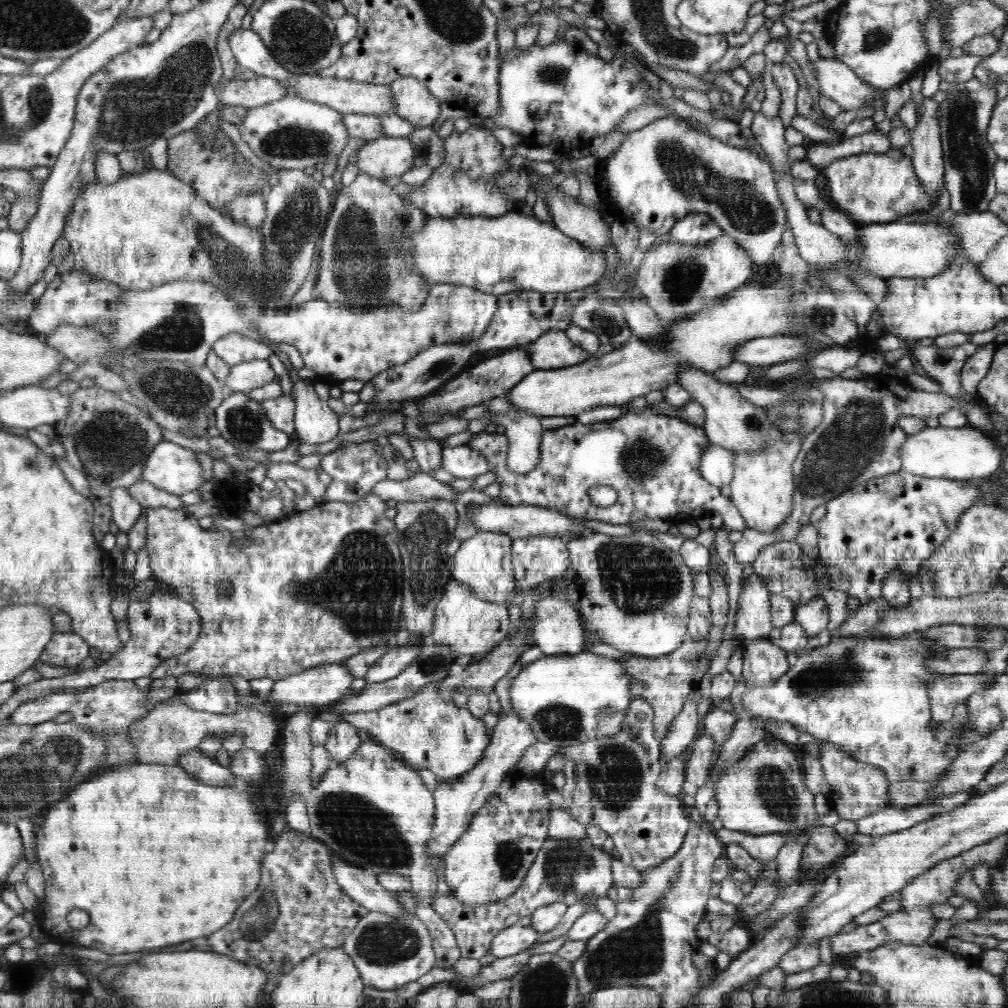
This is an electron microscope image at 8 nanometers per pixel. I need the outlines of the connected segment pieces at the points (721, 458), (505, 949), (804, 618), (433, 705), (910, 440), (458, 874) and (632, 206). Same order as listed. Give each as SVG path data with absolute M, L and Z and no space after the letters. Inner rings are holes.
M708 444L700 458L700 473L714 486L728 486L734 476L734 456L729 450Z
M513 924L496 934L491 944L491 952L496 958L518 954L536 944L538 934L532 926Z
M819 596L806 605L796 606L793 623L800 624L809 638L818 641L830 623L827 603Z
M435 683L405 700L393 703L378 711L340 714L365 736L392 749L406 764L415 769L434 772L440 782L454 781L470 772L482 760L491 738L481 718L472 715L467 708L458 708L454 702L445 702Z
M944 426L928 427L918 434L907 434L904 444L900 446L902 468L909 473L928 478L946 478L948 480L972 480L989 478L1000 470L1005 451L998 447L976 427L946 428Z
M508 776L486 800L486 804L478 809L466 832L443 856L443 877L451 890L450 894L456 900L468 906L482 906L504 900L522 886L526 873L536 860L536 854L548 839L552 803L548 800L547 789L546 785L536 787L534 783L524 783L521 778Z
M670 116L666 118L658 118L645 128L636 132L628 133L628 137L622 143L620 148L615 153L615 156L609 160L600 162L597 170L596 180L604 188L607 197L607 205L617 212L619 217L623 220L633 223L637 229L648 230L655 232L655 236L667 234L678 220L685 218L688 214L703 213L708 214L724 232L728 238L736 242L740 249L744 250L746 256L754 262L754 264L769 264L771 256L778 246L781 244L781 236L786 231L788 219L784 213L783 203L780 202L779 191L776 190L776 185L773 177L773 170L770 164L755 154L755 150L742 149L739 147L729 146L727 143L714 139L712 136L694 130L689 124L688 120L678 118L678 116Z

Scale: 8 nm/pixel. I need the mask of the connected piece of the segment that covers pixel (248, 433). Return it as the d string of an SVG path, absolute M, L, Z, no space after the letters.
M235 392L225 398L215 410L215 426L220 436L226 438L234 448L248 452L248 450L265 450L276 452L284 450L293 436L274 427L265 417L260 403L250 399L247 393Z

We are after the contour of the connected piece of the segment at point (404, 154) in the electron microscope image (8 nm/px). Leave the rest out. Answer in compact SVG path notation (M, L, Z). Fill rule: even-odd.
M383 137L359 148L358 172L381 179L400 176L414 167L416 156L414 144L408 137Z

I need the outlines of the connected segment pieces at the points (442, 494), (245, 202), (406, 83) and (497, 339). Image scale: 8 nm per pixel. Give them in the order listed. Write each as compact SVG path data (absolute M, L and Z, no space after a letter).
M416 472L411 479L381 480L377 482L372 493L385 501L392 498L397 502L422 502L422 500L437 498L454 504L460 491L456 491L448 483L442 483L432 476Z
M260 192L248 194L247 196L238 196L230 202L231 218L252 229L260 229L259 234L262 237L261 227L267 218L266 201Z
M412 77L398 78L389 85L397 105L397 115L413 126L432 127L440 116L440 106L425 83Z
M517 290L497 295L497 309L484 334L474 344L481 356L488 350L506 349L527 345L550 331L565 331L571 324L574 307L566 310L564 293L540 293L535 290Z

